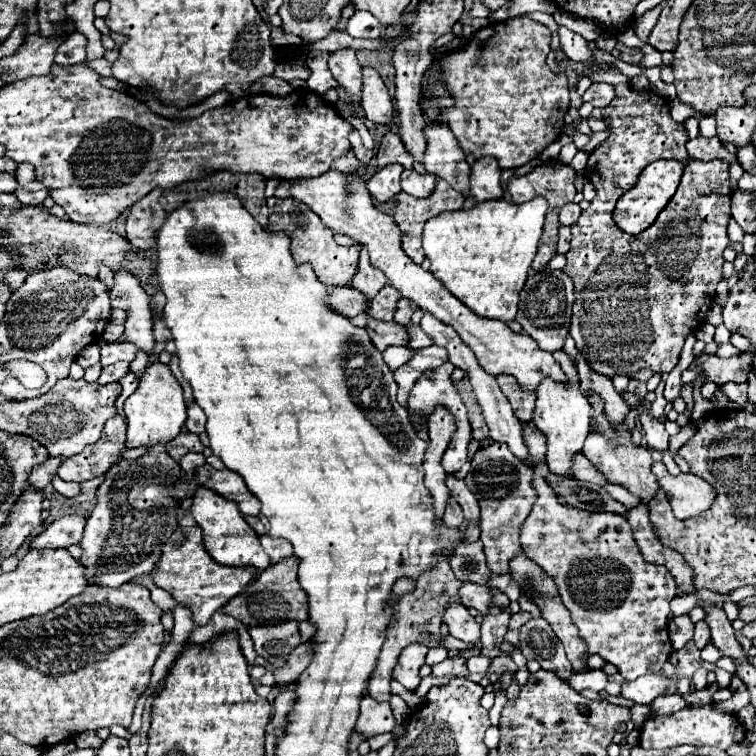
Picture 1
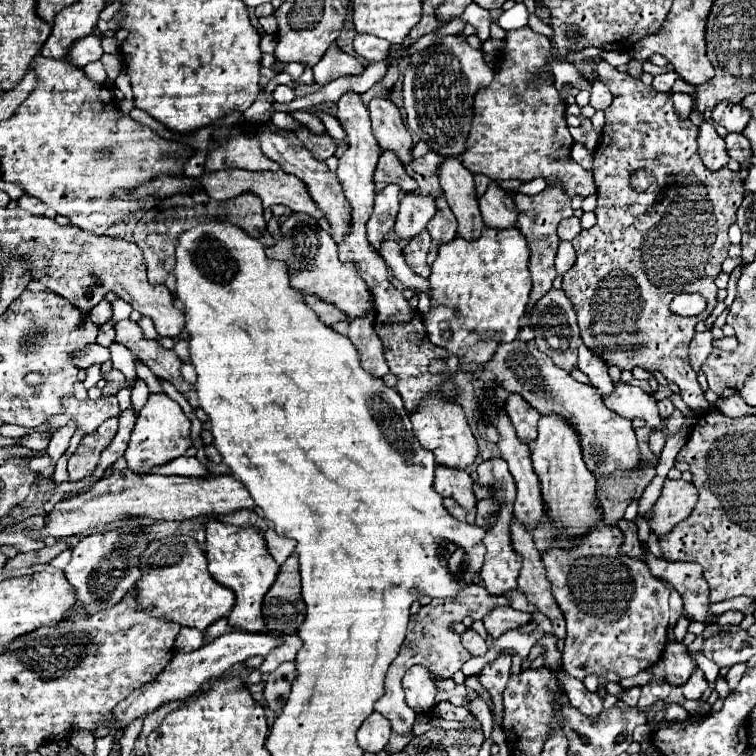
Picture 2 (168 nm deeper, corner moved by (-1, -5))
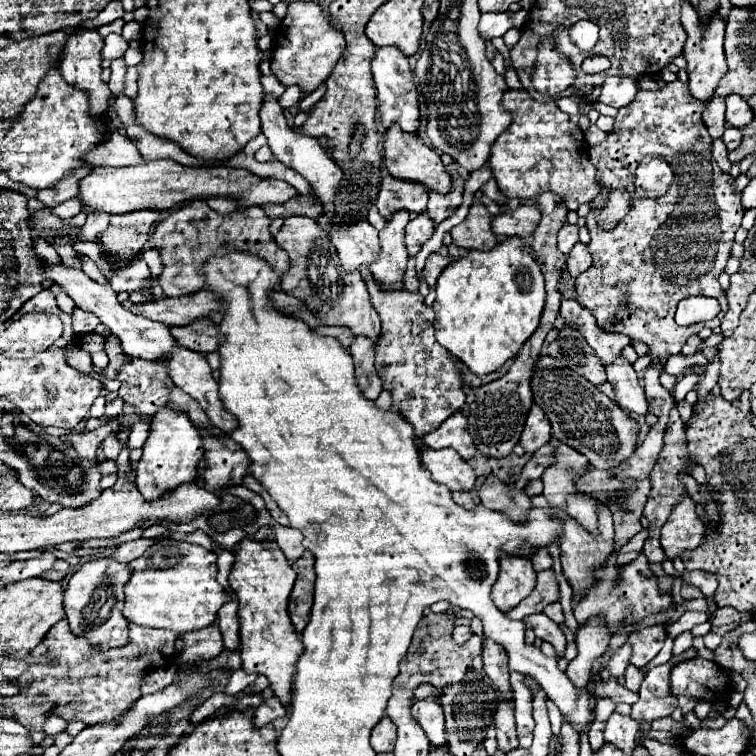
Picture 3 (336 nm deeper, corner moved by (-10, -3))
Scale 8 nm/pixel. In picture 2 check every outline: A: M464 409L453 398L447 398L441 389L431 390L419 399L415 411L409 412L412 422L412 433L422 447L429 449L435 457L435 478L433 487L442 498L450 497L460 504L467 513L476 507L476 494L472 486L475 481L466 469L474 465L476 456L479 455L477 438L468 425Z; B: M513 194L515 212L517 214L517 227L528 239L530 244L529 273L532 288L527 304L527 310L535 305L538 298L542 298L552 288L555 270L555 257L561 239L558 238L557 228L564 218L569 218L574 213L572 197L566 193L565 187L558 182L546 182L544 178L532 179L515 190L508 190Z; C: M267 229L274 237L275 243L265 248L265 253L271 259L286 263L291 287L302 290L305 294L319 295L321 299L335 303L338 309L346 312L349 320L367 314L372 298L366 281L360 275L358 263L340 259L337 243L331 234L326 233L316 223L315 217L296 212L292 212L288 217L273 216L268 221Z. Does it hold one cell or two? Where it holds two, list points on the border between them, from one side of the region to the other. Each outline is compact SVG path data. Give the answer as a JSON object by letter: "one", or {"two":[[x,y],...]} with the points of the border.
{"A":{"two":[[436,466],[441,465],[448,466],[451,469],[465,470]]},"B":{"two":[[547,182],[545,187],[536,194],[525,194],[523,192],[513,194]]},"C":"one"}

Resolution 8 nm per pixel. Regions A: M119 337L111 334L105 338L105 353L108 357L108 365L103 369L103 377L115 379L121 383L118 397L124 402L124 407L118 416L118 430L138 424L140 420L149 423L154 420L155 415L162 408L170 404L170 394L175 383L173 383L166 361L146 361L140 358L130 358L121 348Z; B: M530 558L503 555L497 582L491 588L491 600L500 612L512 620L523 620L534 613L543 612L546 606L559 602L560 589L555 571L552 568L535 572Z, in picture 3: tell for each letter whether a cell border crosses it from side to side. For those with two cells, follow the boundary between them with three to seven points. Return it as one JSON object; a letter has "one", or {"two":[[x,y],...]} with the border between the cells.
{"A":"one","B":{"two":[[538,573],[535,578],[535,586],[530,594],[521,600],[508,614]]}}

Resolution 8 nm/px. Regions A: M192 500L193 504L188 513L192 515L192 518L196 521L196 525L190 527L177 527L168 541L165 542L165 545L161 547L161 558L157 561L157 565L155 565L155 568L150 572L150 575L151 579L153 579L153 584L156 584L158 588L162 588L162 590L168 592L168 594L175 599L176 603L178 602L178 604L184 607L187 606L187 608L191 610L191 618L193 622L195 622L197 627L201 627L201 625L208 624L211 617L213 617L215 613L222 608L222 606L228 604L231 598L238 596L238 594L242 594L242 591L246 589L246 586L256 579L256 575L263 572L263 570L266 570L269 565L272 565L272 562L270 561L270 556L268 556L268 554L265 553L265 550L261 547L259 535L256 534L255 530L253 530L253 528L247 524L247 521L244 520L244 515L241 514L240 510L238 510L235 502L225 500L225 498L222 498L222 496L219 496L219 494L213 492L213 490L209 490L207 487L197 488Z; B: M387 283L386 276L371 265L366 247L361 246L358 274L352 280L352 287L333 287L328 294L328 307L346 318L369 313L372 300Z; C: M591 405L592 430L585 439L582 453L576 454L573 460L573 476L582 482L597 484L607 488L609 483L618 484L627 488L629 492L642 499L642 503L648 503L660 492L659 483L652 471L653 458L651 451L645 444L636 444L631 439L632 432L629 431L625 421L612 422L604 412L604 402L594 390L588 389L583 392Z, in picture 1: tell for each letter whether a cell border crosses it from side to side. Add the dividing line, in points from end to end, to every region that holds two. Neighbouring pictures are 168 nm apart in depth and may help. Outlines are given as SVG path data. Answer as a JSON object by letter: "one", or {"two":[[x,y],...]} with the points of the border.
{"A":{"two":[[196,525],[201,530],[204,548],[219,564],[249,566],[257,573]]},"B":{"two":[[352,287],[358,289],[365,297],[366,306],[364,311]]},"C":{"two":[[582,452],[596,468],[608,483]]}}

